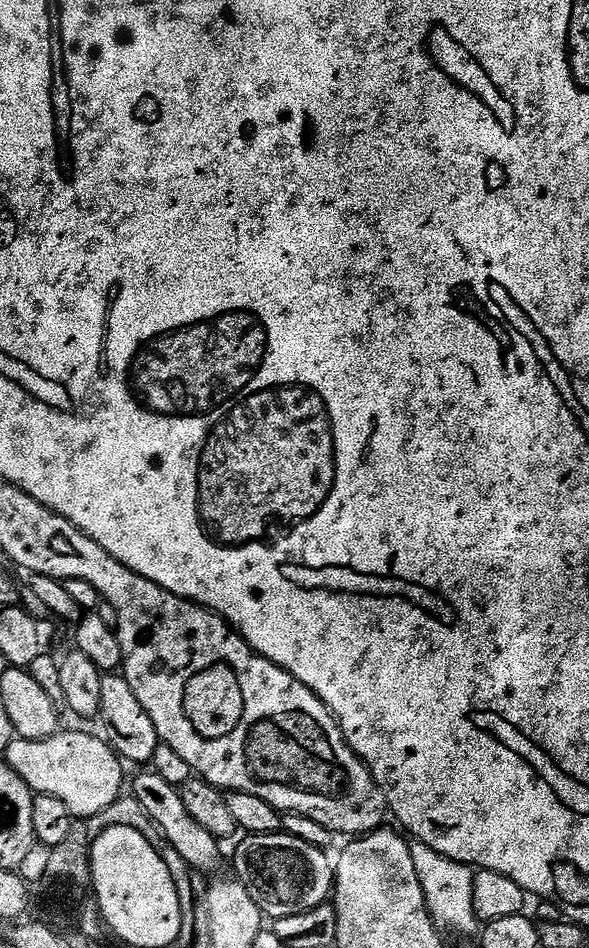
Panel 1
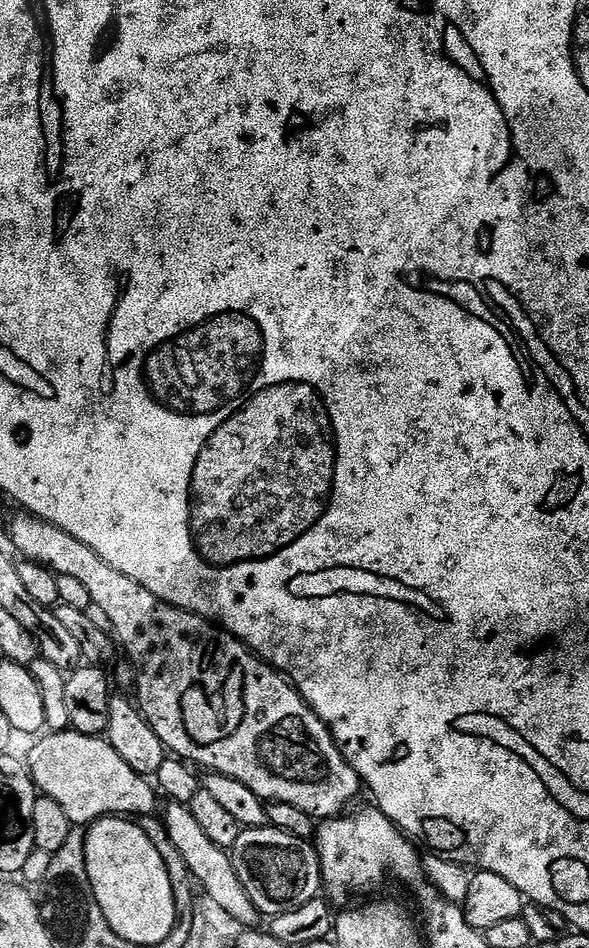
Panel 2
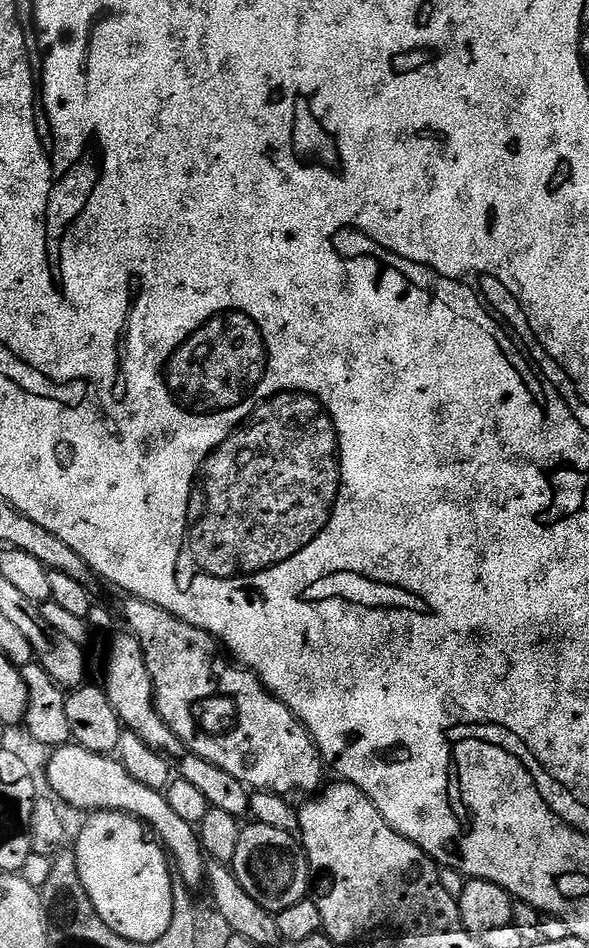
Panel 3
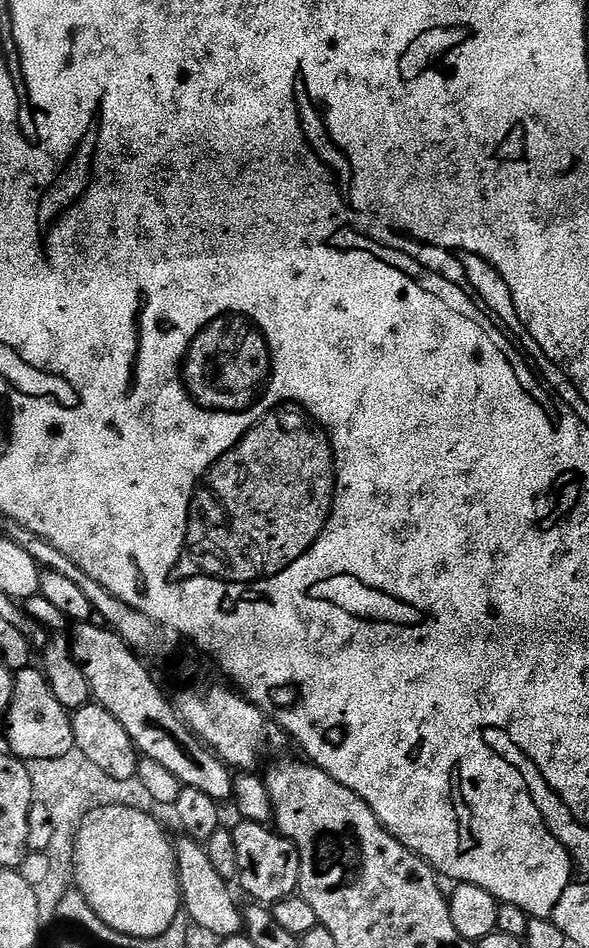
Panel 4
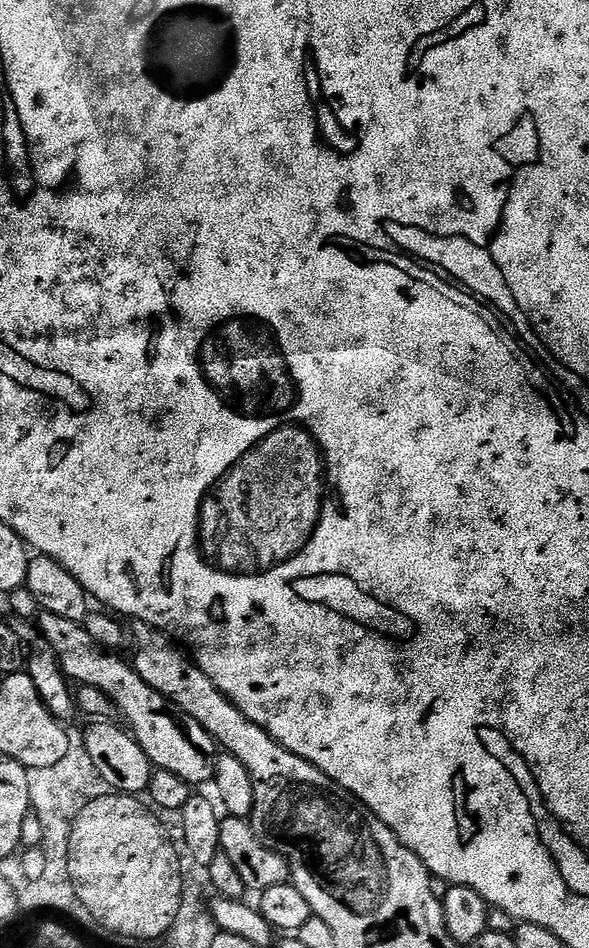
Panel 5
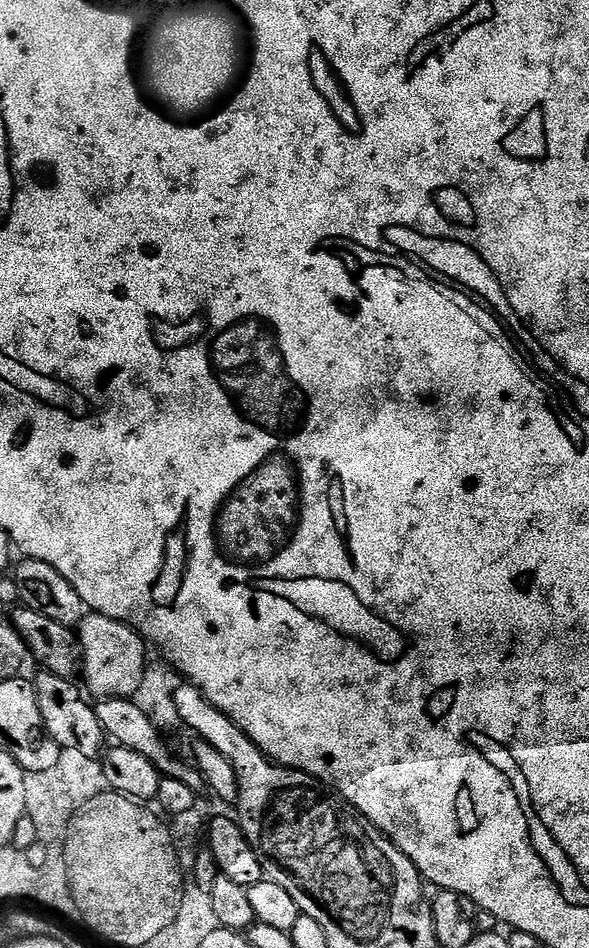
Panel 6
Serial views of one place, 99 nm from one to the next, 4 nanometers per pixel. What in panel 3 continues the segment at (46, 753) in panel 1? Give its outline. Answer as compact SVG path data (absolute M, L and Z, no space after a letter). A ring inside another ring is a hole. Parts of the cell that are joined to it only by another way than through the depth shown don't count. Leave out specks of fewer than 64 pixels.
M74 742L61 745L51 753L46 782L63 803L82 812L119 811L141 820L157 835L164 850L169 852L174 868L184 882L191 888L203 883L208 862L197 829L175 813L167 797L159 789L134 782L134 778L121 766L119 759L92 753Z

